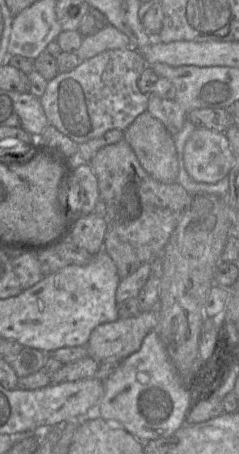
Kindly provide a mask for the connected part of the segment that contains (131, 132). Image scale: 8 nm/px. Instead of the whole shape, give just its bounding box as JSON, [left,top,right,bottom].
[123,111,179,182]

